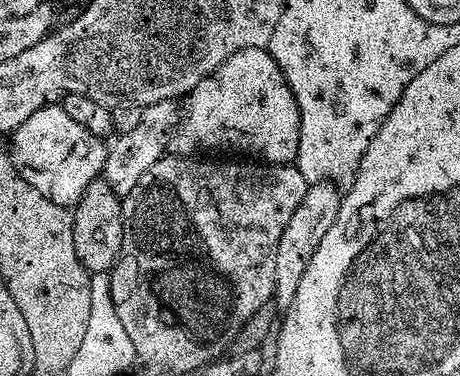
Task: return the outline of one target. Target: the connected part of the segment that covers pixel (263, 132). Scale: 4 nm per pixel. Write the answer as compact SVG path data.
M247 48L226 58L216 72L192 89L183 101L182 115L175 125L170 144L180 154L196 154L199 148L221 148L224 152L233 148L236 152L249 152L252 155L249 157L259 158L269 164L292 164L296 159L299 137L298 106L278 62L274 62L267 48Z

